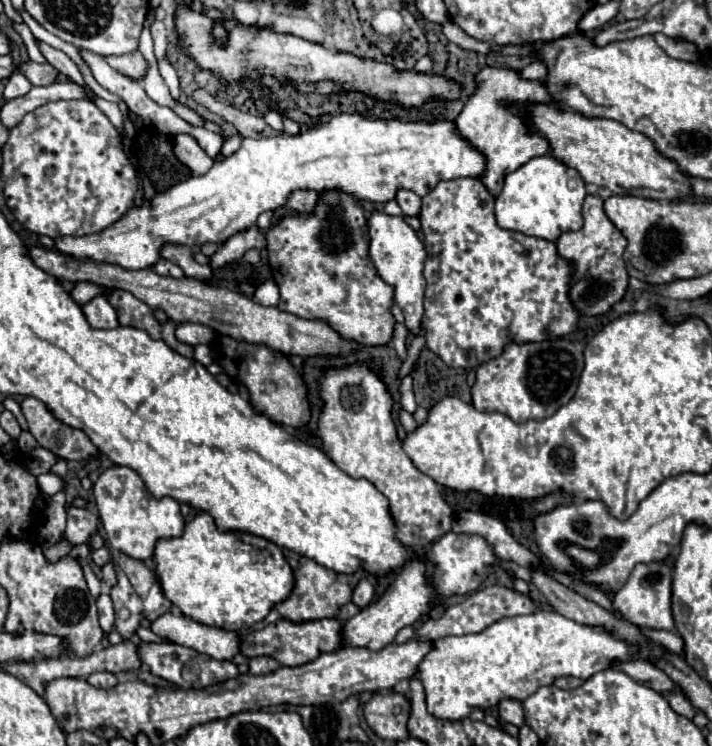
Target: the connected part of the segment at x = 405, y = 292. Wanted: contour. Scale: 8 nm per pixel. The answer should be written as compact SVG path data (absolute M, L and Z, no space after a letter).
M374 210L370 214L368 234L370 234L370 260L374 262L380 278L394 286L394 290L396 290L394 298L396 298L396 304L404 312L406 328L410 332L418 334L420 320L424 314L422 298L424 298L424 288L426 288L426 280L422 276L424 260L426 260L424 244L420 242L418 234L408 226L408 222L402 216L390 216L380 210Z

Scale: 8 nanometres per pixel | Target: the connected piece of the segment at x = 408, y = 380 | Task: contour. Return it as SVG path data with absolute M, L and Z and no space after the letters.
M407 375L402 379L400 385L400 403L404 410L413 414L417 408L417 402L415 400L413 390L413 379L411 375Z

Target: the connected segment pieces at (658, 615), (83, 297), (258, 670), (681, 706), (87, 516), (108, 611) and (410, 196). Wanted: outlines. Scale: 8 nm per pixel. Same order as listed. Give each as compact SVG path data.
M650 562L650 564L638 564L628 582L616 592L614 596L614 608L622 612L622 616L636 624L636 626L646 626L646 628L656 628L656 630L674 630L674 616L672 616L672 568L666 566L664 562Z
M78 282L76 288L72 290L72 298L74 298L80 306L84 306L90 298L94 298L94 296L98 296L98 294L102 294L102 288L96 286L96 284L90 284L90 282Z
M270 656L252 658L248 662L248 666L250 666L250 670L248 670L250 674L270 674L270 672L274 672L274 670L280 668L280 664L274 658L270 658Z
M670 692L670 694L664 694L664 698L668 700L668 704L672 706L674 712L678 712L680 716L686 716L686 718L694 718L696 710L694 706L690 706L690 700L684 696L684 694L676 694L676 692Z
M68 508L66 536L72 544L84 544L92 532L98 528L98 516L88 508Z
M102 594L98 600L98 616L100 616L100 628L104 630L104 634L110 634L114 630L114 608L112 608L112 600L108 594Z
M398 190L398 194L396 194L396 202L400 204L400 208L402 208L402 214L404 214L404 216L418 216L418 214L420 214L422 200L420 200L414 192Z

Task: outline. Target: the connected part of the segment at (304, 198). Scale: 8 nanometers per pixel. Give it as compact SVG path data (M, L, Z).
M298 190L290 196L288 200L288 208L296 210L296 212L304 212L304 214L310 214L310 210L314 210L314 206L318 204L318 192L310 192L310 190Z

